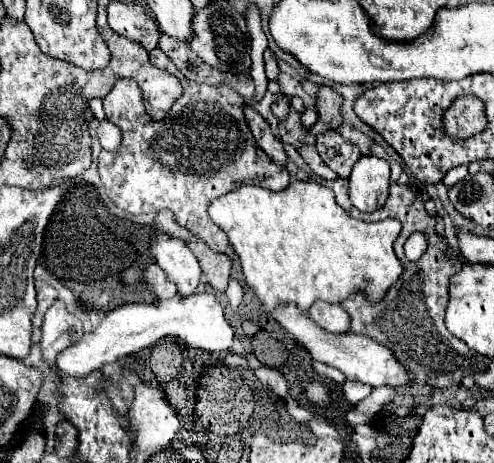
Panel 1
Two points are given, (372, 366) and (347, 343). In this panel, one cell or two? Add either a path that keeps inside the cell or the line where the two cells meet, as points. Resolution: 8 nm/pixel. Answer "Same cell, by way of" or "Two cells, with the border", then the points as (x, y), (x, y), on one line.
Same cell, by way of (361, 352)

